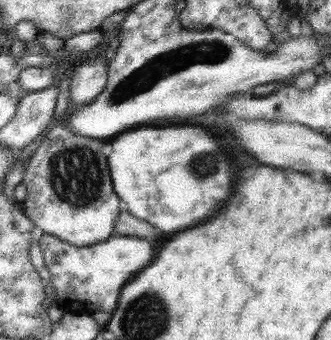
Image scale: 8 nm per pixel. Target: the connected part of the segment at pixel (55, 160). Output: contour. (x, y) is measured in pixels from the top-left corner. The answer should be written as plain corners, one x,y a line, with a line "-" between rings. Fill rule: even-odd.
60,90
53,122
24,168
21,183
26,186
27,195
22,203
24,213
43,234
52,234
72,246
85,247
114,236
120,200
110,192
112,186
102,144
92,138
82,138
66,128
70,108
70,93

